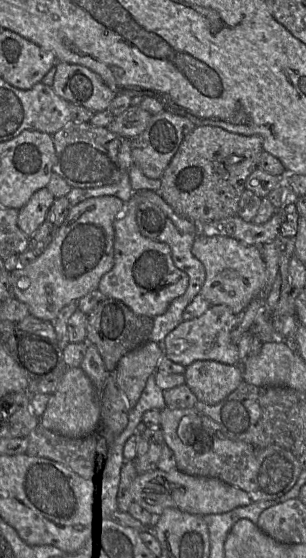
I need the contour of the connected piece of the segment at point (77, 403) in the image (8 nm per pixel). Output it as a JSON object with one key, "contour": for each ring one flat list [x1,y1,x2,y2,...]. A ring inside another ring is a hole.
{"contour":[[70,367,65,372,57,390,51,395,46,410,40,417,41,425,59,435,83,438,95,432,101,419,99,392,81,367]]}

